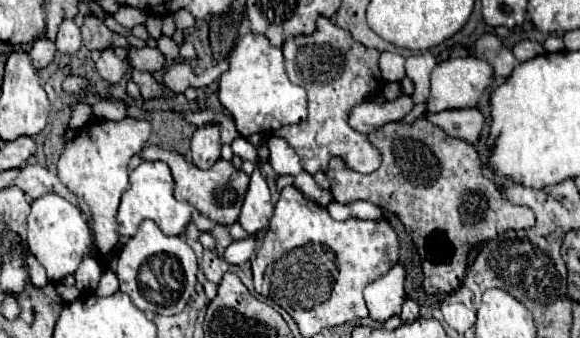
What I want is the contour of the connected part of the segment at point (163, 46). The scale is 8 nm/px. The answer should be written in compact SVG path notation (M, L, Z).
M160 37L158 39L158 49L160 49L160 53L166 59L170 59L170 61L176 61L178 59L178 45L170 37Z

